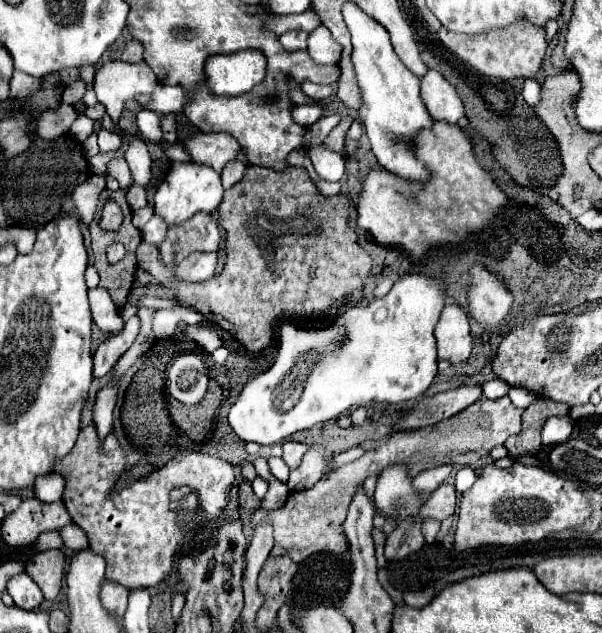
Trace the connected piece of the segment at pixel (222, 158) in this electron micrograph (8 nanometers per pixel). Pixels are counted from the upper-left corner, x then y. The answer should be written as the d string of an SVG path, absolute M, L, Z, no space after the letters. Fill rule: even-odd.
M198 132L184 142L184 148L196 164L206 164L216 172L222 172L222 168L240 152L240 146L232 136L216 132Z

